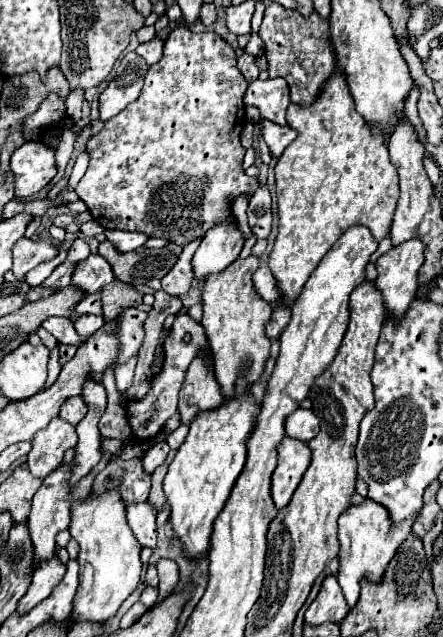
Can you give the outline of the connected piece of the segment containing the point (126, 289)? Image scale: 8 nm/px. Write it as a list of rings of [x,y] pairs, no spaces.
[[[114,279],[112,283],[102,287],[102,309],[104,309],[104,319],[112,321],[122,313],[122,309],[128,307],[138,307],[142,303],[144,293],[140,293],[136,287],[122,283],[120,279]]]

